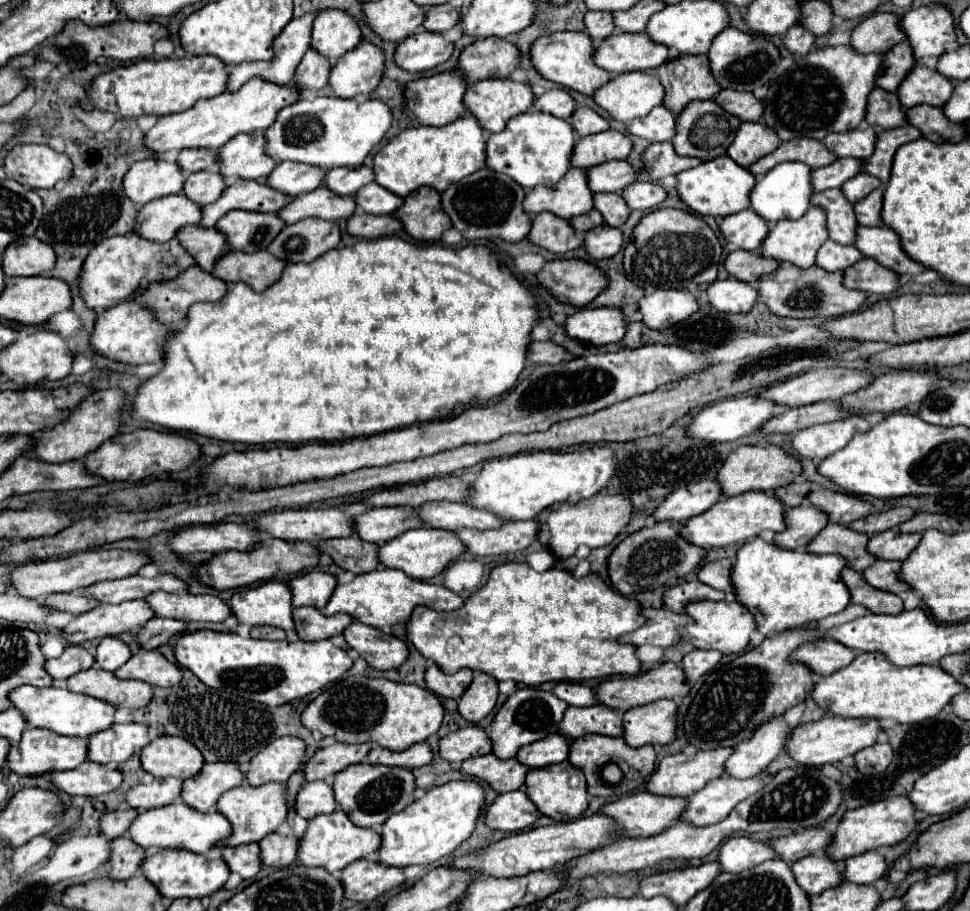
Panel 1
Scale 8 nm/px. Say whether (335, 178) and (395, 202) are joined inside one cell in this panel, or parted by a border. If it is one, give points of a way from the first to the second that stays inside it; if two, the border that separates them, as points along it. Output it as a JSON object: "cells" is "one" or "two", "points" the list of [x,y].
{"cells":"two","points":[[355,196],[355,194],[358,191],[360,191],[360,189],[362,189],[362,187],[365,187],[366,185],[375,182]]}

